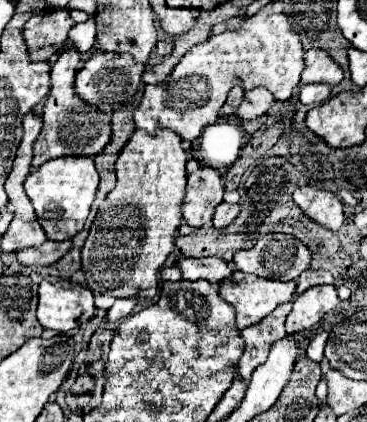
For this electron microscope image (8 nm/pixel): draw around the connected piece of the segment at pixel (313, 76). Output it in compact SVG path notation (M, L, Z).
M311 48L305 52L305 70L301 74L303 84L327 82L327 84L335 86L341 80L343 80L341 66L325 50Z

